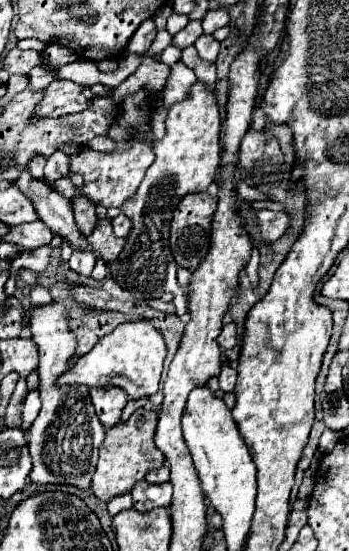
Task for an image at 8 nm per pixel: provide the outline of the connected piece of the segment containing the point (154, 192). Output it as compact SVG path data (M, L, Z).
M201 82L193 84L189 100L169 108L165 126L165 138L155 142L155 162L149 166L137 192L119 206L119 210L131 218L133 226L121 254L109 264L109 274L139 302L161 298L165 292L171 292L175 296L175 308L183 308L185 312L187 294L177 284L177 264L169 248L169 226L181 198L191 192L205 192L219 166L221 118L215 94Z

